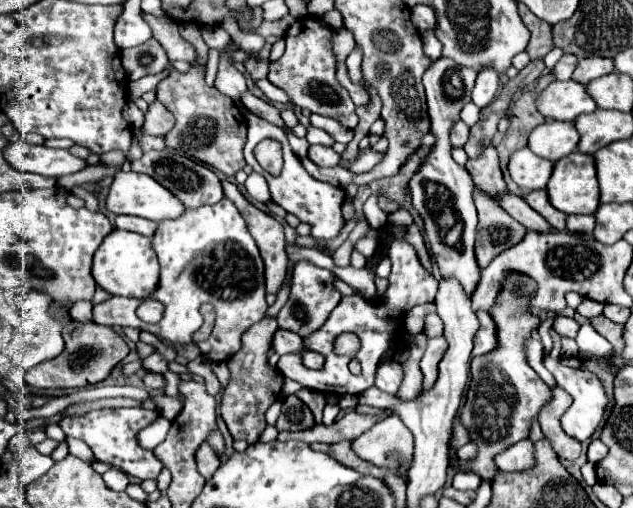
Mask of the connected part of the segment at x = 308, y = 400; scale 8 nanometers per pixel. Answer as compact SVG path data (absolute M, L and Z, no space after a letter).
M303 388L303 390L299 390L295 396L309 406L309 410L311 410L313 416L315 416L315 422L321 424L321 414L323 414L323 408L325 408L325 398L323 398L323 394Z

